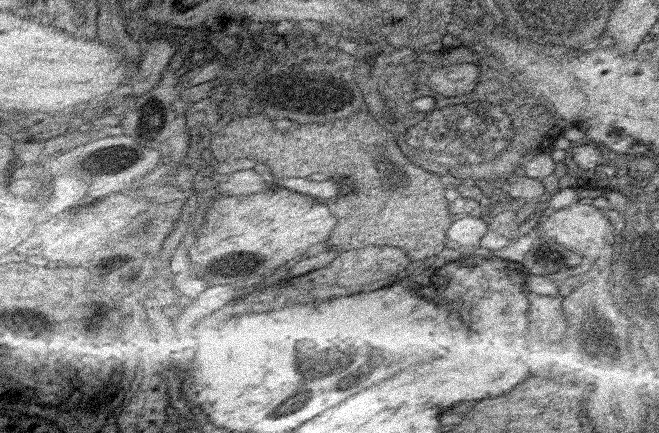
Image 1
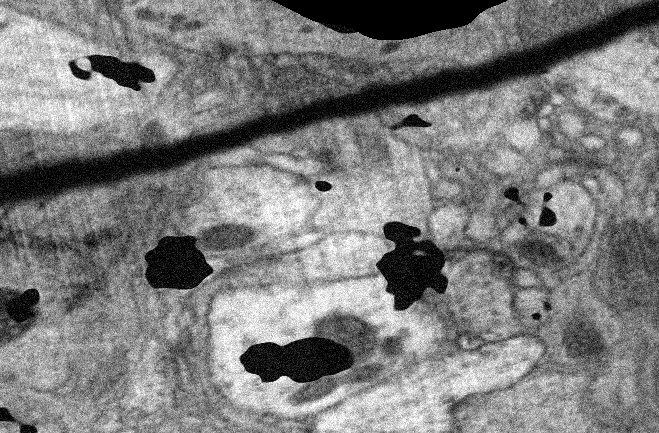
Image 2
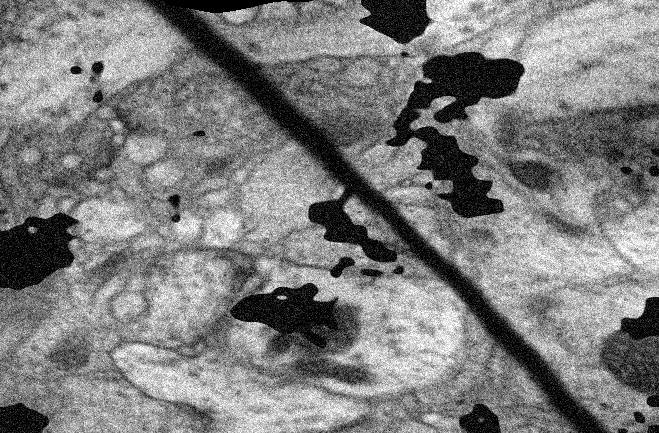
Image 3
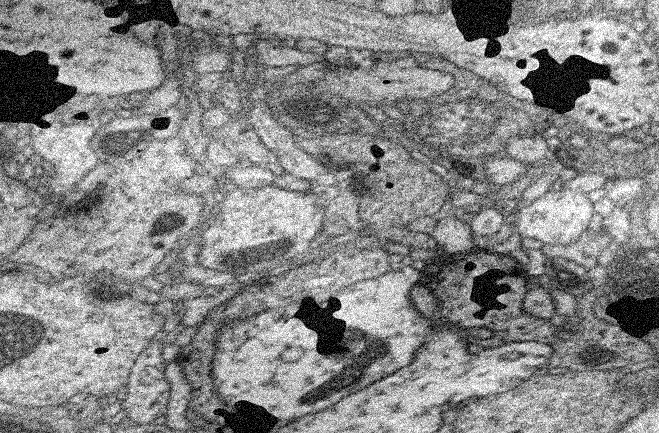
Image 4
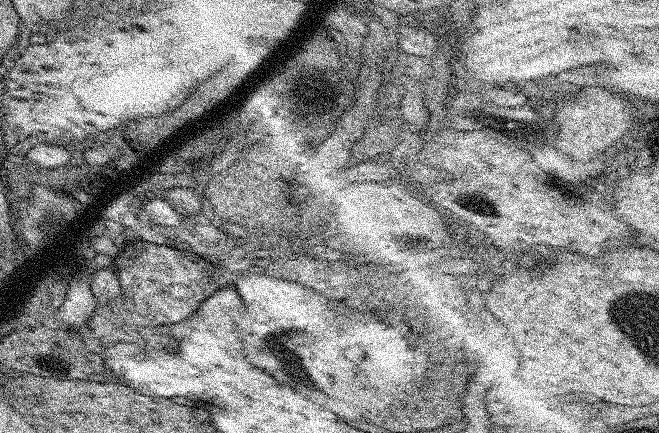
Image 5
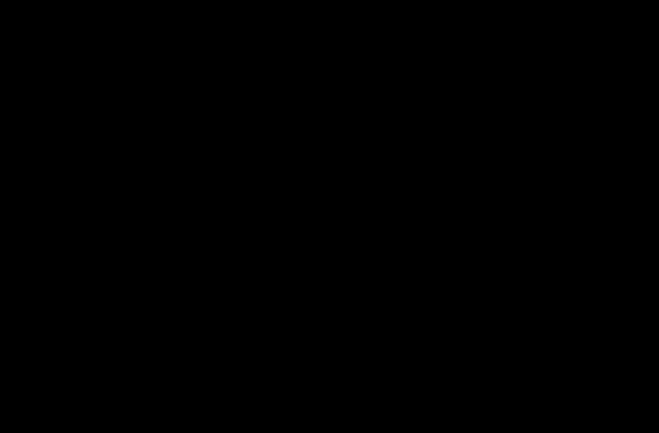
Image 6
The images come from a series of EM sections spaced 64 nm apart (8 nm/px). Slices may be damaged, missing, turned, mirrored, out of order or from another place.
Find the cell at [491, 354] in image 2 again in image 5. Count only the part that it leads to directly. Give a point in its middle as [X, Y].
[246, 406]

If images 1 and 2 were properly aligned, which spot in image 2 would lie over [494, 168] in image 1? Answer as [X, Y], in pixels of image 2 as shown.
[478, 138]

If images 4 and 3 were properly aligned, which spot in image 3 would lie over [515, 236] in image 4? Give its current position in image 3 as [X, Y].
[157, 233]

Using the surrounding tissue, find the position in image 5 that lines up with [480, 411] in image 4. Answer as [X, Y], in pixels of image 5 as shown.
[170, 413]

